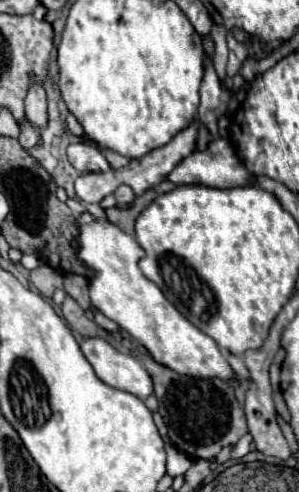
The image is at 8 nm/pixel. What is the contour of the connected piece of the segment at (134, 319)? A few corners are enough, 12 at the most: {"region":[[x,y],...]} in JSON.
{"region":[[77,217],[91,303],[179,375],[235,371],[137,265],[141,245]]}

